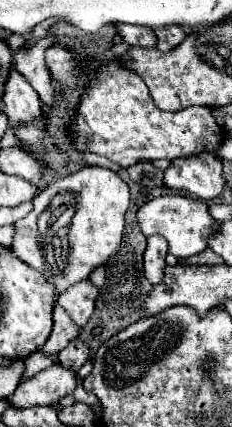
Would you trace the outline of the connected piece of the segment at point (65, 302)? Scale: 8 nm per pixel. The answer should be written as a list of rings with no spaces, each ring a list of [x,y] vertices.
[[[87,278],[87,280],[77,282],[75,286],[67,288],[59,296],[59,304],[69,312],[69,316],[73,318],[73,322],[77,326],[85,326],[93,314],[97,294],[99,294],[99,288]]]

